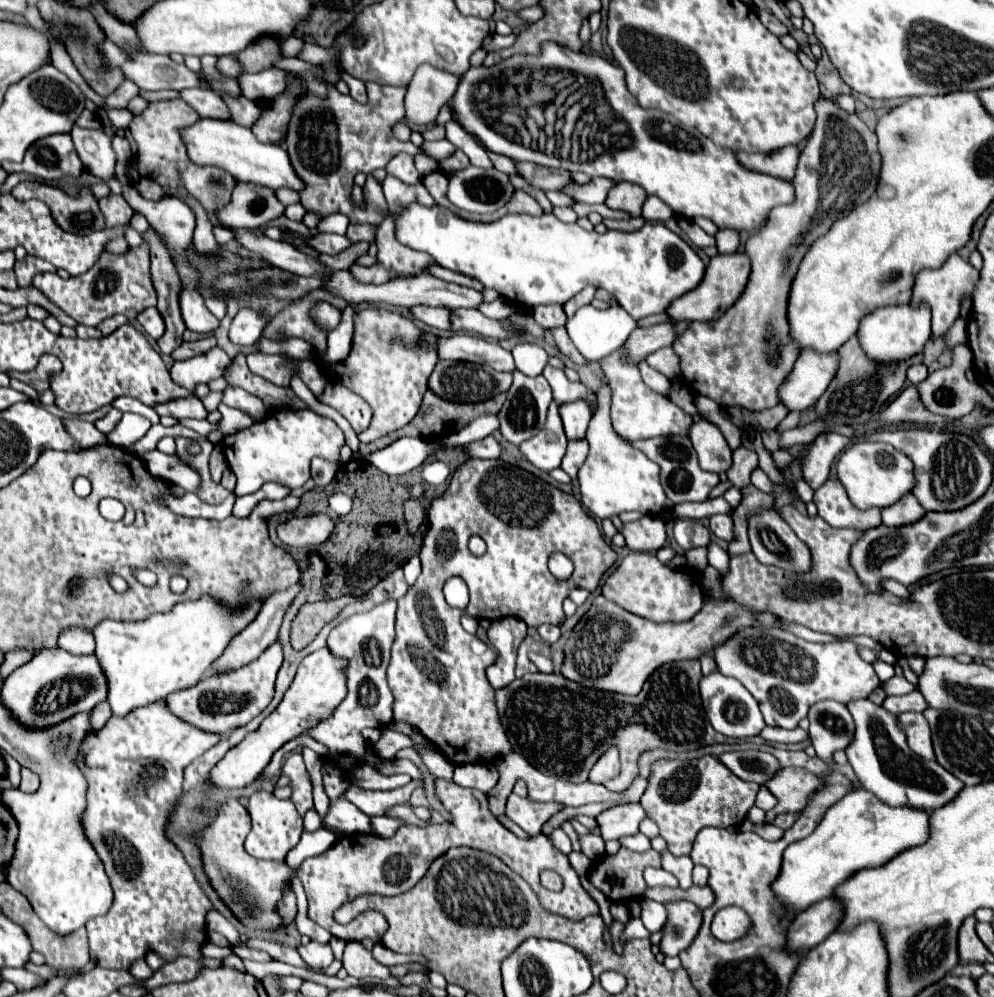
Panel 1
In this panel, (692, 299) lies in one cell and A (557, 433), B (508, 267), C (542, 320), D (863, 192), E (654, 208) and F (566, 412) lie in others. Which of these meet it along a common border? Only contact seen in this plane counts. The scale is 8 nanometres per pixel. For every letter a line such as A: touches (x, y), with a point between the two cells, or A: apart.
A: apart
B: touches (688, 291)
C: apart
D: touches (736, 299)
E: apart
F: apart

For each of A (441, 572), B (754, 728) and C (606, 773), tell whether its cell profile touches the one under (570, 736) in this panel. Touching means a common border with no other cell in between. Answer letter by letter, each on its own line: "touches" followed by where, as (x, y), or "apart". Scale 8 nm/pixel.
A: touches (501, 722)
B: touches (701, 702)
C: touches (601, 755)

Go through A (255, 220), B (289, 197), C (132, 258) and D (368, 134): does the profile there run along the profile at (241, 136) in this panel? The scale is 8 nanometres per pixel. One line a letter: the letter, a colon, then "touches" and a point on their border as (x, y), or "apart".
A: touches (258, 183)
B: touches (289, 188)
C: apart
D: touches (296, 171)

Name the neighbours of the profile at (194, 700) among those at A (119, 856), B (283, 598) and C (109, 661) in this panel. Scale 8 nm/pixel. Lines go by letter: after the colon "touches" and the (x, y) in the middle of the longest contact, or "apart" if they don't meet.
A: touches (190, 723)
B: touches (246, 663)
C: touches (187, 687)

